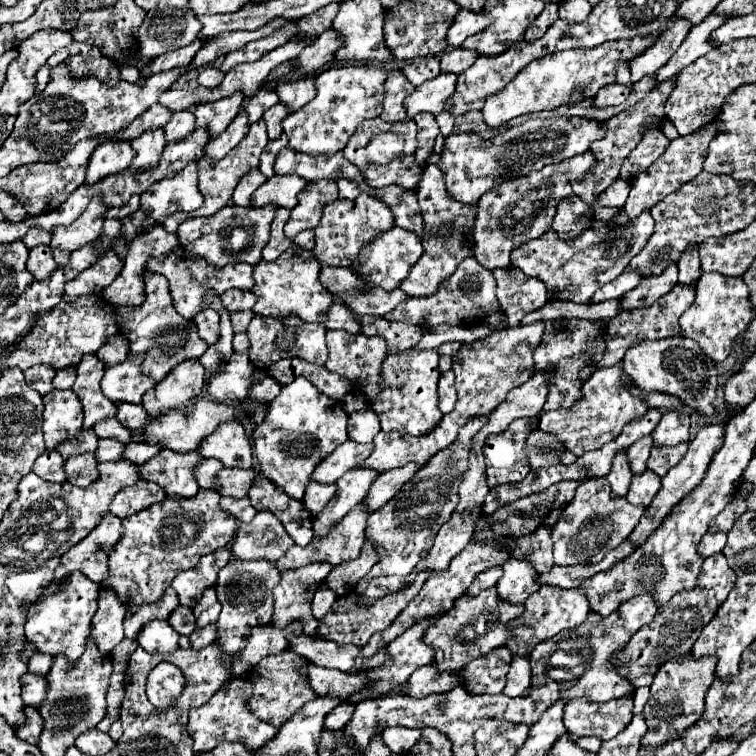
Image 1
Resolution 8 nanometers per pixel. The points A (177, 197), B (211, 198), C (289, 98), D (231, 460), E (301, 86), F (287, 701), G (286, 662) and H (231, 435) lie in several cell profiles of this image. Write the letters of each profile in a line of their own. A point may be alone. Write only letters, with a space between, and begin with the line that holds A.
A
B
C E
D H
F G

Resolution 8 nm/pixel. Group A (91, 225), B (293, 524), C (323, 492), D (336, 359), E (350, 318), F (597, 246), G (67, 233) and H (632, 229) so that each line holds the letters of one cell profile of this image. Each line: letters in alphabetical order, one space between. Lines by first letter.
A G
B
C
D
E
F H

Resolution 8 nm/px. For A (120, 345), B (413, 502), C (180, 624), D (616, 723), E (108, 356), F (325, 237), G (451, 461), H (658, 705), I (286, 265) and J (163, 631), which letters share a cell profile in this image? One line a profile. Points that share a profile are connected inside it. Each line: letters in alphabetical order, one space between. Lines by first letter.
A E
B G
C
D
F
H
I
J

